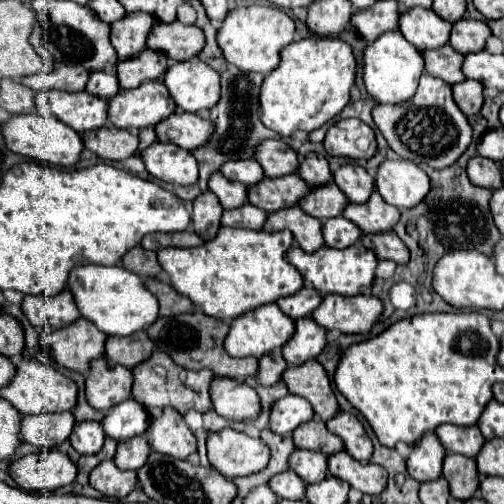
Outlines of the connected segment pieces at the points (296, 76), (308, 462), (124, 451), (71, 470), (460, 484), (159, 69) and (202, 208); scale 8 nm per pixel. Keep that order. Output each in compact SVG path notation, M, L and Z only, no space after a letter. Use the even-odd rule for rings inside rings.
M305 38L299 42L291 42L287 48L279 52L279 64L273 68L259 90L259 110L261 110L261 122L277 132L279 136L287 138L295 130L317 130L327 120L337 116L349 102L349 92L355 82L355 58L351 52L351 46L345 44L339 38Z
M293 450L289 456L289 468L305 482L317 482L327 476L327 458L319 452L311 450Z
M133 436L117 442L117 452L113 456L113 462L123 470L137 470L141 468L141 464L145 464L149 450L151 448L143 436Z
M41 450L15 460L9 466L9 476L23 490L51 492L59 486L71 484L77 476L77 466L59 450Z
M447 454L443 460L443 476L449 482L453 498L473 498L479 484L479 472L473 458L461 454Z
M145 48L131 60L121 60L117 64L119 86L137 88L137 84L141 84L143 80L161 78L165 74L165 68L167 68L167 58L163 54Z
M203 192L193 200L191 226L203 240L211 240L211 236L217 234L217 228L221 226L221 214L223 208L217 196L213 192Z

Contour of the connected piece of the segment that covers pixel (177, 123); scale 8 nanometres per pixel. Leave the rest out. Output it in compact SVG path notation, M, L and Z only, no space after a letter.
M173 112L173 116L155 126L155 134L159 142L173 142L191 152L209 140L213 122L197 112Z

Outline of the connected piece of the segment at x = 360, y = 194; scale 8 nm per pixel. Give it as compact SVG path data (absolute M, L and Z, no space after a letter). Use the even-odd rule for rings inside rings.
M341 164L335 172L333 172L333 182L339 186L339 190L357 204L363 204L373 188L373 178L357 164Z

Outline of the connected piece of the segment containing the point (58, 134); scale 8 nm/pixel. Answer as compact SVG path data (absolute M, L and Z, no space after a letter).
M17 114L1 124L1 134L11 152L21 154L25 158L39 160L51 166L75 166L79 162L79 154L83 150L83 140L73 128L57 120L55 116L41 114Z

